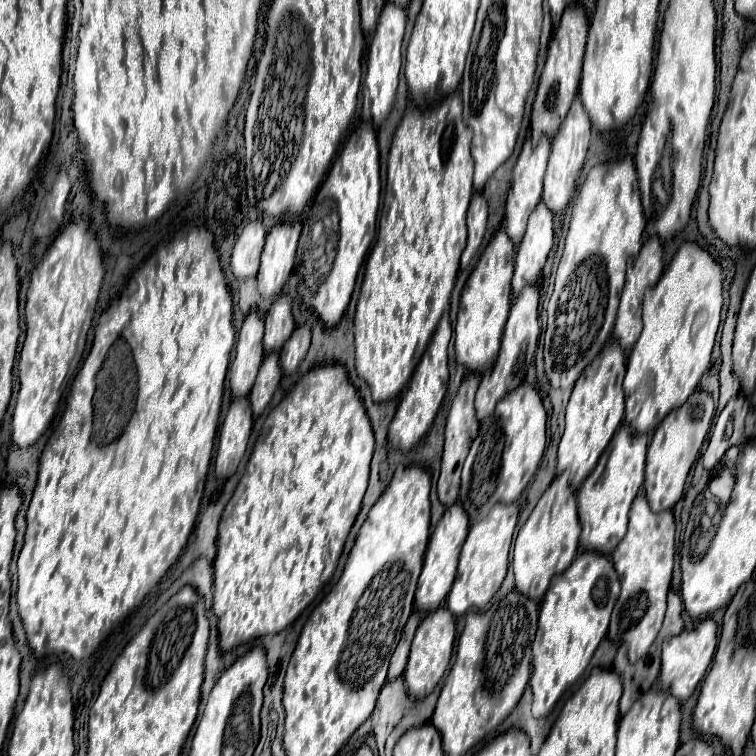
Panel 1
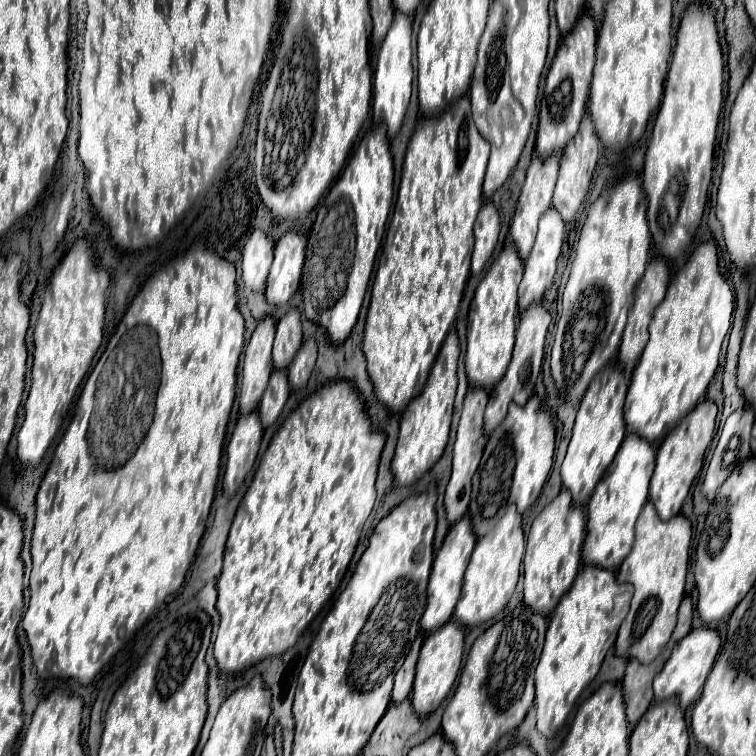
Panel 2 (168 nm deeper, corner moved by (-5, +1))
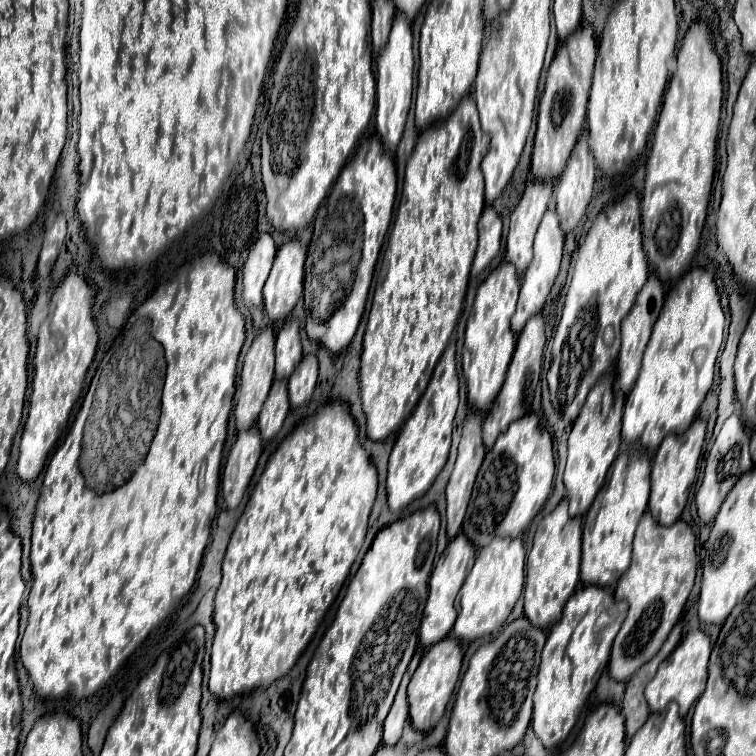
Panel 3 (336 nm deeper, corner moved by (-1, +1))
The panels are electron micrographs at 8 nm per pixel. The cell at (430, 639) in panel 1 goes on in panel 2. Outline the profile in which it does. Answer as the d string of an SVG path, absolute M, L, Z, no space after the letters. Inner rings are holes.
M449 621L447 625L443 625L435 633L431 633L427 637L427 641L423 643L419 661L417 661L417 675L415 675L413 697L411 697L411 703L413 703L413 709L417 715L421 715L421 717L431 715L443 703L443 699L449 695L449 691L455 685L455 679L459 675L459 669L461 669L463 645L465 645L463 639L465 639L463 627L457 621Z

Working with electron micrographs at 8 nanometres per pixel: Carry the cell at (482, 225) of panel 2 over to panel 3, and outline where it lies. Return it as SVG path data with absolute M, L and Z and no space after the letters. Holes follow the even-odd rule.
M485 207L483 215L479 219L479 247L473 259L471 277L477 277L491 259L499 253L501 247L501 217L495 213L493 207Z

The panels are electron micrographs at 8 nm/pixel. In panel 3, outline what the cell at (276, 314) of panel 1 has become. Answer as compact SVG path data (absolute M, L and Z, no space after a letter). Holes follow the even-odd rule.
M287 319L277 333L275 345L275 379L287 379L301 361L301 339L297 319Z

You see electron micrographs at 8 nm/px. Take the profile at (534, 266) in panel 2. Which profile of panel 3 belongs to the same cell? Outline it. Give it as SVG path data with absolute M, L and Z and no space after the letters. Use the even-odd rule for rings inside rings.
M549 207L543 215L543 221L539 225L539 231L535 235L535 245L533 245L533 261L531 265L527 267L525 275L523 275L523 281L521 281L521 293L519 293L519 301L517 301L517 311L511 319L511 327L513 327L513 333L519 335L519 331L523 329L523 325L527 323L529 317L537 315L543 305L545 305L545 299L555 283L555 277L559 273L559 263L561 263L561 251L563 251L563 241L565 241L565 235L559 227L559 217L555 213L553 207Z

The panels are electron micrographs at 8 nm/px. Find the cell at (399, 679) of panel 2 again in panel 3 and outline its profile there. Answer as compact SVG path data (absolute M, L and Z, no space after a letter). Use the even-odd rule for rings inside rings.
M419 649L419 651L415 653L413 661L409 663L409 667L407 667L407 671L405 671L405 675L403 675L403 681L401 681L401 685L399 685L399 691L397 691L397 695L395 695L395 701L393 701L393 705L391 705L391 711L389 711L387 719L385 719L385 727L383 727L383 741L385 741L385 745L393 745L393 743L399 741L401 731L403 731L403 725L405 725L405 721L407 721L407 717L409 717L407 683L409 683L413 671L415 671L415 661L417 661L421 655L423 655L423 651Z

